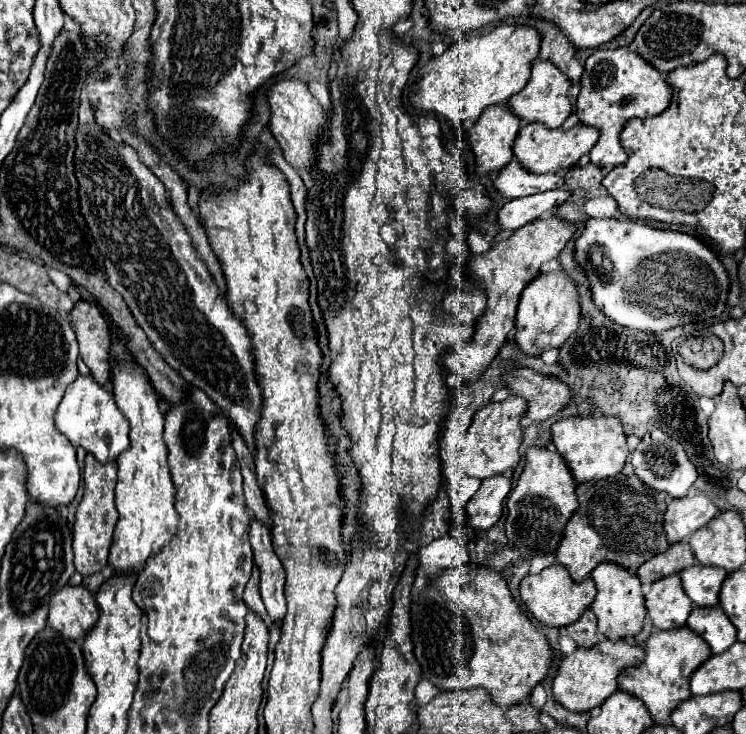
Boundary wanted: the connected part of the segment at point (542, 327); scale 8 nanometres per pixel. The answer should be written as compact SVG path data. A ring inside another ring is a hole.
M557 259L546 262L540 274L524 288L516 314L516 346L528 356L540 356L544 350L560 348L580 324L580 304L576 284L564 274Z

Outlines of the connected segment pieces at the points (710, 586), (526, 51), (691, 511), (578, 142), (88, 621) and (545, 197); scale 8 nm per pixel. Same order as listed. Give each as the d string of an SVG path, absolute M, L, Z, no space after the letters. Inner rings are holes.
M694 564L680 572L682 588L690 596L696 606L716 606L720 586L726 580L728 572L716 566L702 566Z
M498 26L488 34L456 42L420 70L418 88L410 96L410 104L420 112L436 114L456 124L466 120L476 122L484 108L506 104L510 96L526 86L538 52L540 34L528 26Z
M684 496L670 500L664 514L664 530L668 542L674 544L686 540L698 528L706 526L718 512L718 506L706 496Z
M524 124L516 136L514 142L514 156L516 160L532 174L548 174L548 172L560 172L560 170L568 170L572 168L582 154L588 154L592 150L592 146L596 144L600 132L592 126L584 126L584 124L576 124L570 130L548 130L542 124Z
M64 586L50 600L48 626L64 640L82 640L98 622L100 610L84 586Z
M558 188L558 190L550 190L550 192L510 200L496 214L498 228L502 232L506 232L506 230L514 232L514 230L538 220L540 216L550 214L554 208L558 208L562 202L566 202L568 196L570 196L568 190Z

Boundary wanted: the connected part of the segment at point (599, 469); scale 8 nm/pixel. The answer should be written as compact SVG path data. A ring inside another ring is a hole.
M572 416L566 420L558 420L550 428L552 432L552 442L556 450L562 454L566 460L574 480L580 482L590 482L590 480L600 480L600 478L610 478L622 472L626 458L628 458L628 444L626 444L626 434L616 416Z

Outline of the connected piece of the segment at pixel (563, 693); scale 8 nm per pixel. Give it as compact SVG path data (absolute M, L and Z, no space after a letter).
M604 638L602 644L584 648L578 646L574 654L562 658L558 666L558 674L552 684L554 698L568 710L574 712L588 712L596 706L600 706L610 694L616 692L616 678L622 668L626 666L638 666L644 660L644 648L636 644L628 644L626 640L608 640Z

